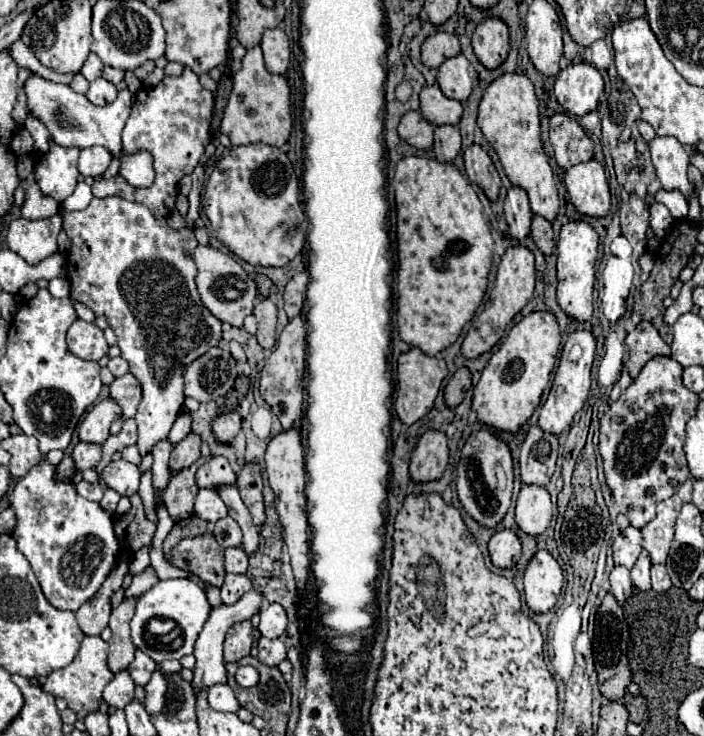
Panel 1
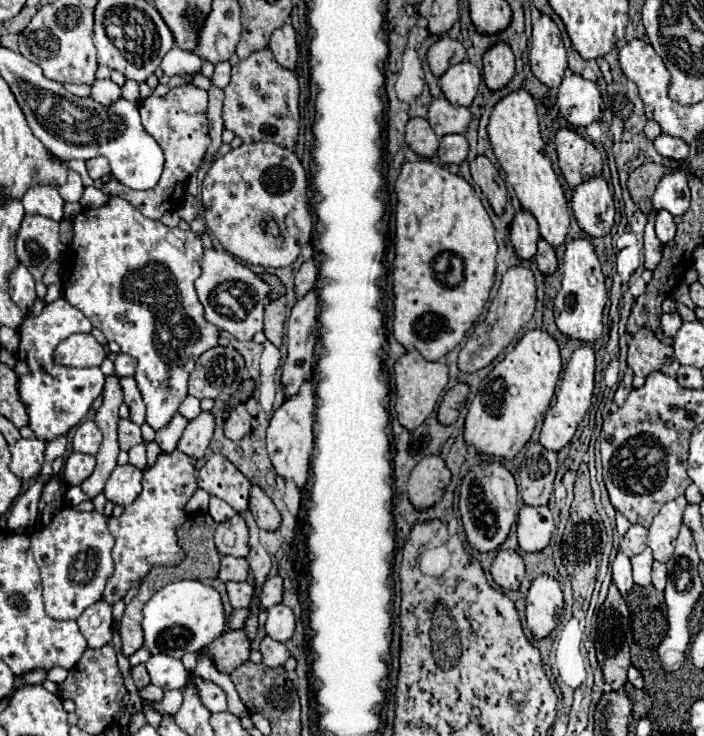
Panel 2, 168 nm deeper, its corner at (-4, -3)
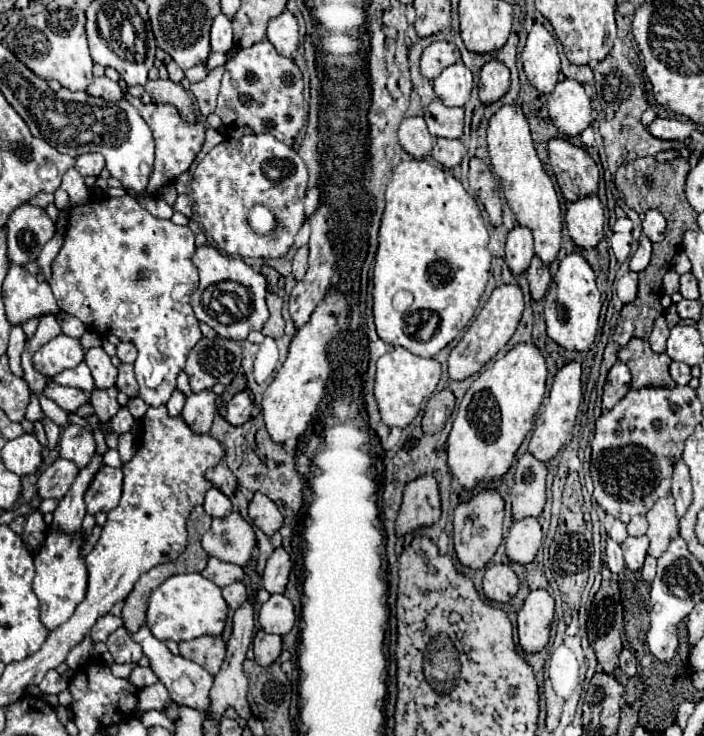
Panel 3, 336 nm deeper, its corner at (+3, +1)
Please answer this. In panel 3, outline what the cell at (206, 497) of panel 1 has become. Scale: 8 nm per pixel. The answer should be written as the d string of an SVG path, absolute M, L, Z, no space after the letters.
M213 487L213 489L207 491L203 507L205 507L205 511L207 511L211 517L227 517L227 515L233 511L231 499L229 499L223 491L219 491L217 487Z

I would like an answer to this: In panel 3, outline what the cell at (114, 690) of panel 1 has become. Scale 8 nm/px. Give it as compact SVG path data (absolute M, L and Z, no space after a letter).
M143 625L137 633L133 633L133 641L137 641L143 647L143 655L149 659L149 667L159 677L159 681L165 685L165 689L169 691L175 703L197 709L197 711L205 711L209 707L209 689L213 687L213 675L209 675L201 665L193 661L183 659L181 655L173 655L163 641L153 637L147 625Z

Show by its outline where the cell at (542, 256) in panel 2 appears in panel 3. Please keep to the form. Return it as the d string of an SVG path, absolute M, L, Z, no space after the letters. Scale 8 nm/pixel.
M533 257L531 265L527 269L527 281L529 281L529 291L531 291L533 301L541 301L551 283L551 273L549 273L547 265L541 265L539 257Z

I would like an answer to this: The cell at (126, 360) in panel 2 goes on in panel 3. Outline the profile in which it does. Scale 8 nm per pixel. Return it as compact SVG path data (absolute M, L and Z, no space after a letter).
M121 341L117 345L117 357L123 361L123 363L135 363L137 359L137 347L129 341Z

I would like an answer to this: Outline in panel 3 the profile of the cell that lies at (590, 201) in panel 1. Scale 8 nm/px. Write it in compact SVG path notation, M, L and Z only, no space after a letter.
M597 197L571 203L565 221L573 243L581 249L593 249L603 239L605 215Z

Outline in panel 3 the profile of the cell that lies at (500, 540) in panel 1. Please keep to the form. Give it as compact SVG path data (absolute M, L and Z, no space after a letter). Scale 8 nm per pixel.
M493 563L485 569L483 577L483 593L491 601L509 603L519 589L519 579L509 565Z

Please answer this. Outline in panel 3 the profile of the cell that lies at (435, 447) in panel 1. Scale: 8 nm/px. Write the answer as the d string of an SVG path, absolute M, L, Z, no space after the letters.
M423 475L411 481L403 493L401 513L397 517L397 537L413 533L421 527L431 527L441 517L439 485L433 475Z

